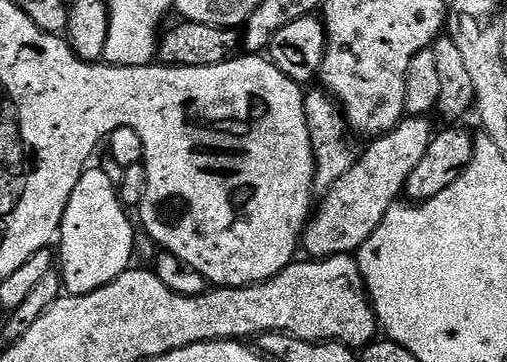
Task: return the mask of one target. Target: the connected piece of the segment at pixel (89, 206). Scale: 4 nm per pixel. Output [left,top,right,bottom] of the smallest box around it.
[59,169,133,279]

